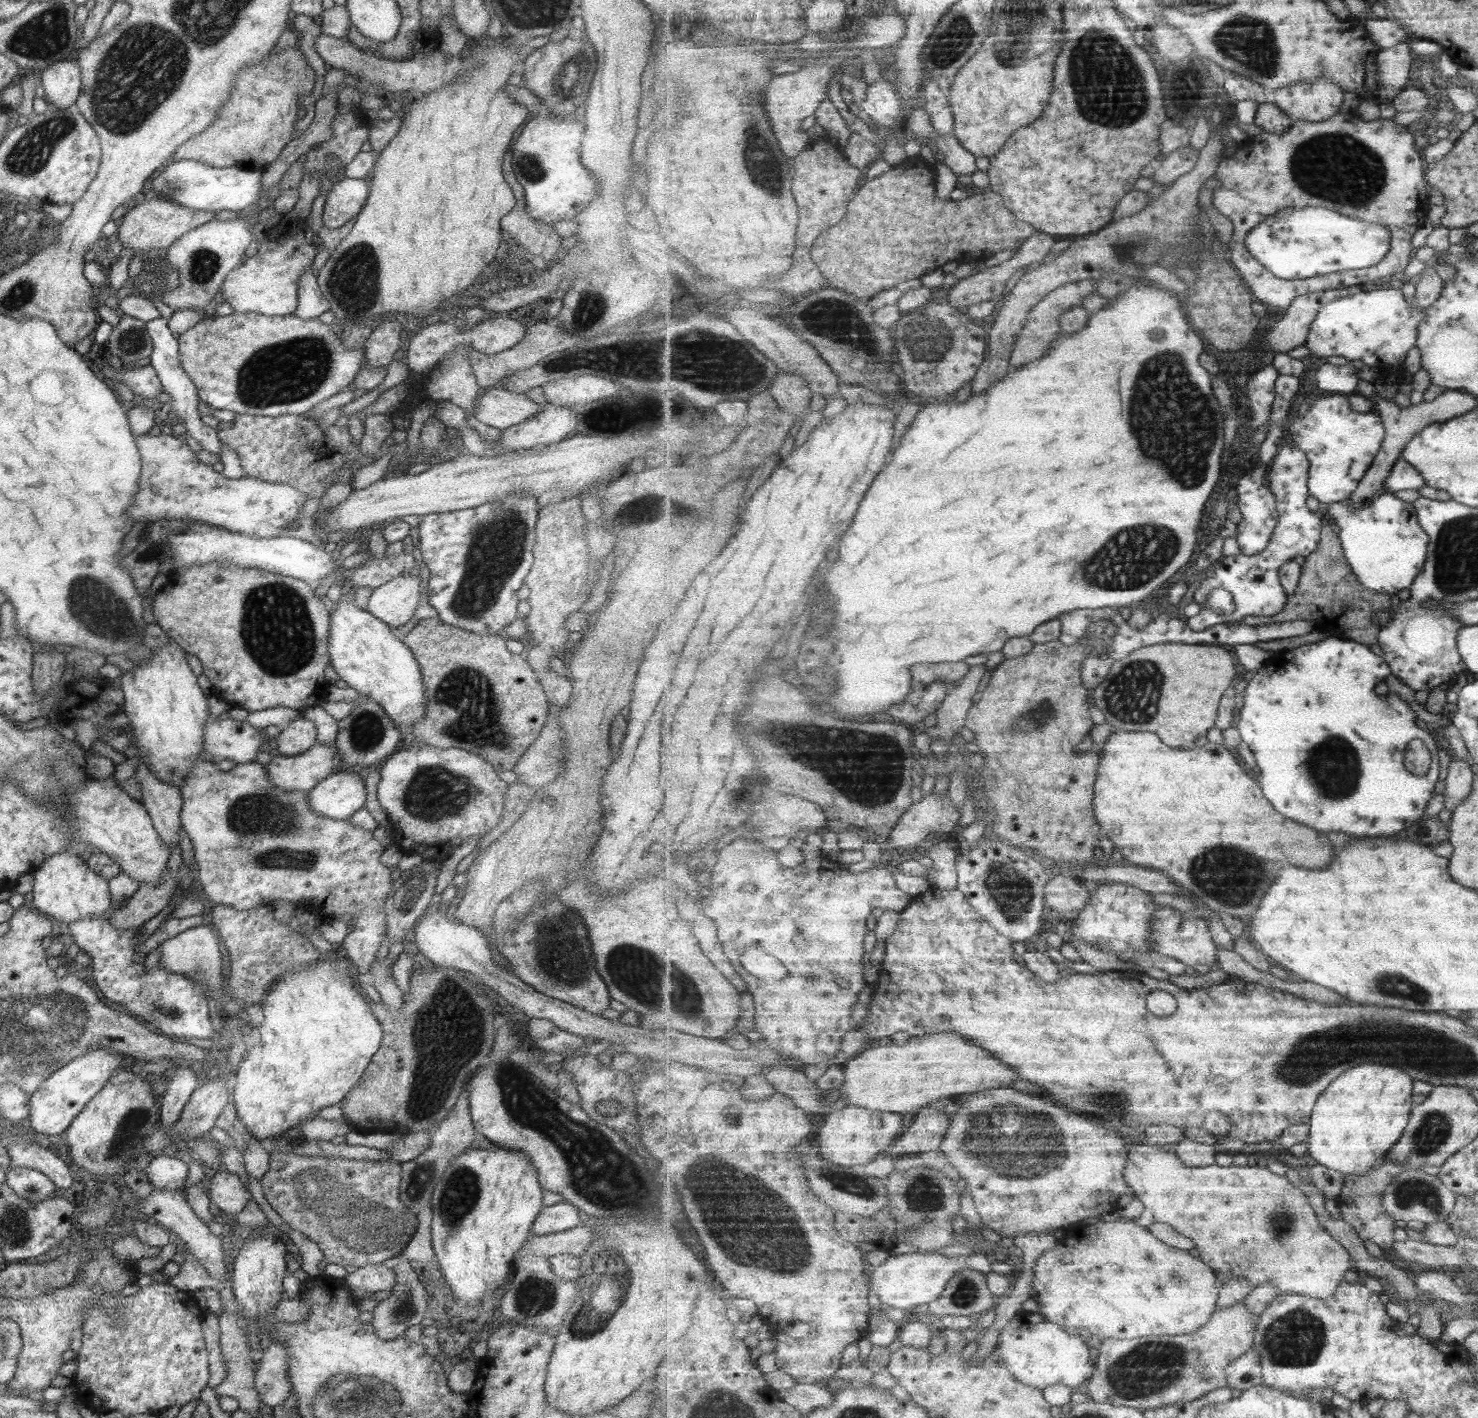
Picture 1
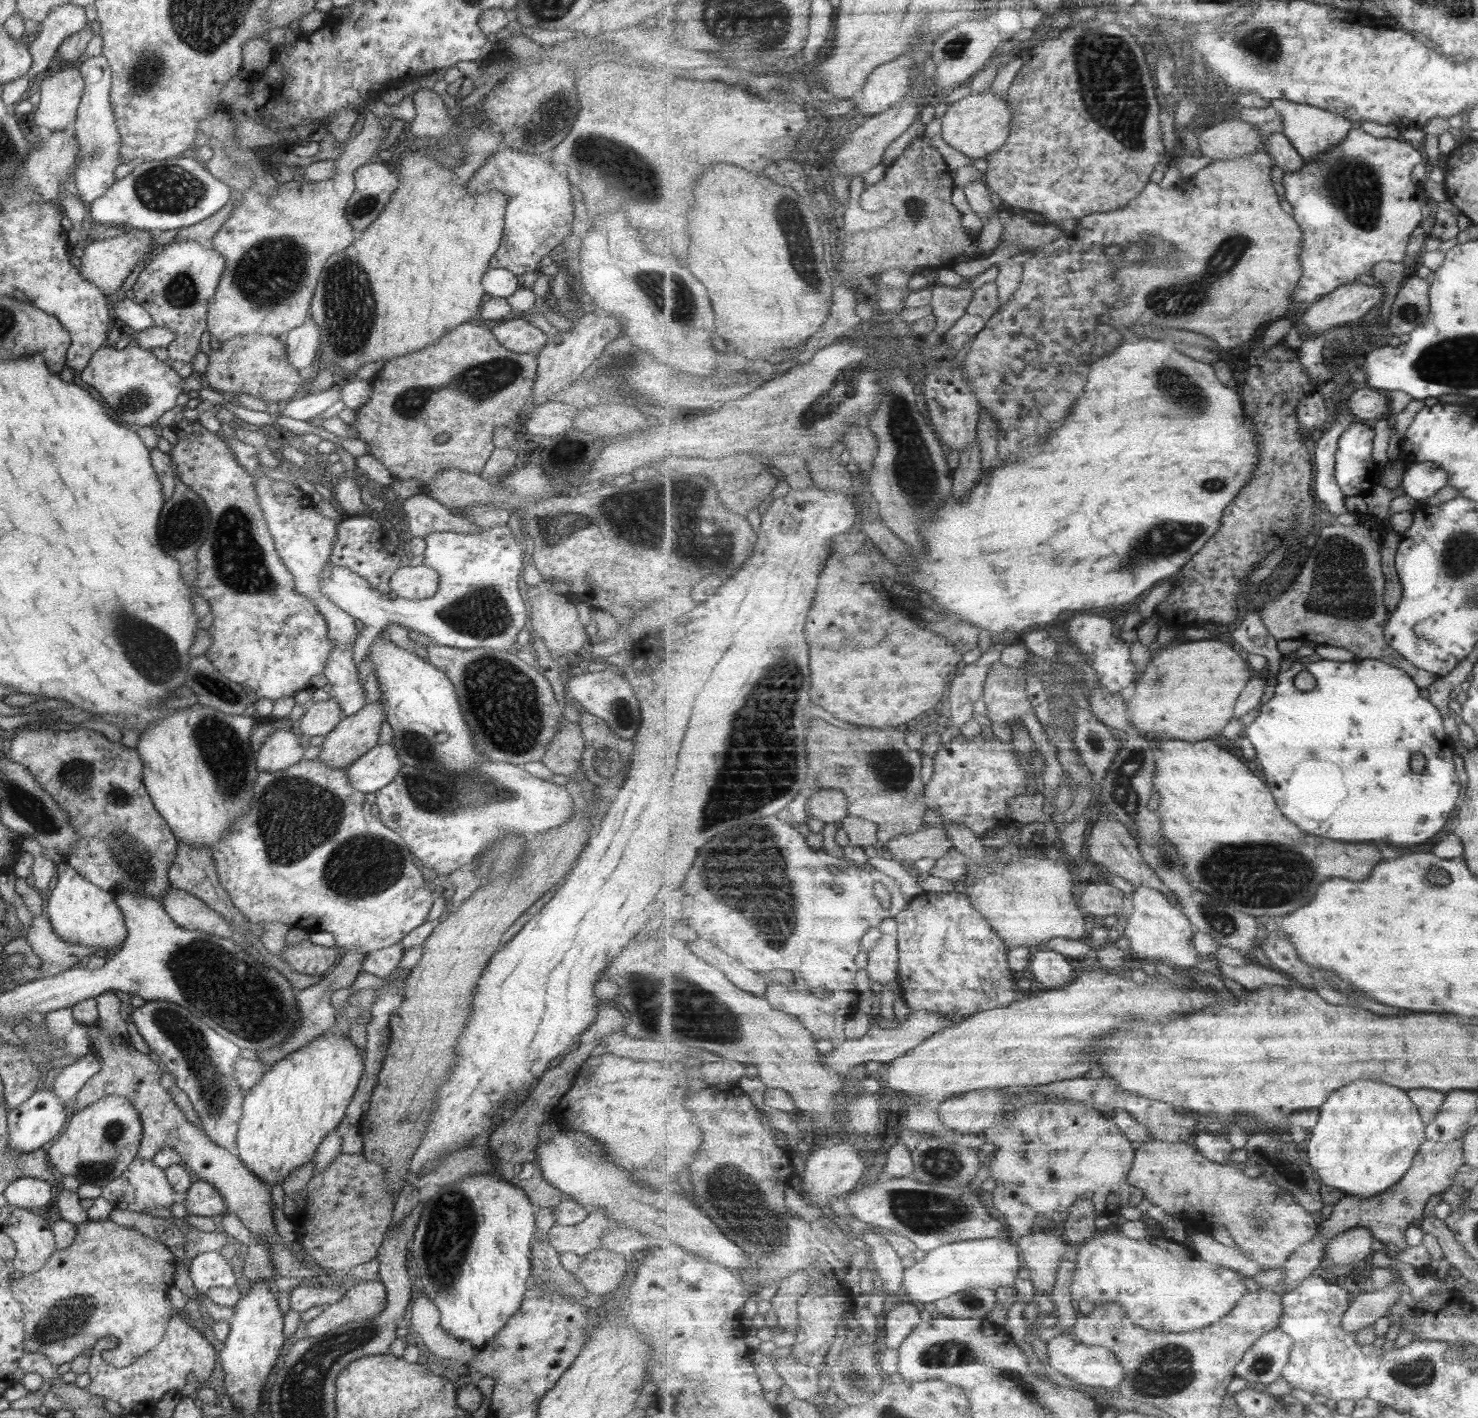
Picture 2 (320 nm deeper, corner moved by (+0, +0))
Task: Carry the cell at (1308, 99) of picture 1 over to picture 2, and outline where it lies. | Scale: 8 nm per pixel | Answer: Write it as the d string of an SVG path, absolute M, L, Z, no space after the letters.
M1275 99L1270 104L1279 109L1284 118L1284 133L1305 162L1312 162L1319 155L1327 153L1330 148L1341 144L1349 134L1353 124L1343 114L1333 114L1319 106L1309 103L1291 102L1289 99Z

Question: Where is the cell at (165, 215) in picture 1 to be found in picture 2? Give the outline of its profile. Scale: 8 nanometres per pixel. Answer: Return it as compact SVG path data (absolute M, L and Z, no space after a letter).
M127 228L118 231L110 239L89 239L83 242L83 255L80 257L78 273L81 278L96 286L105 296L120 295L120 288L130 270L139 262L149 249L160 247L149 237L149 231Z

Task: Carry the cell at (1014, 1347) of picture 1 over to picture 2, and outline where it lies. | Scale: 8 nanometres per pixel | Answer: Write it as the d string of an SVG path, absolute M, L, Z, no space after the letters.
M1063 1332L1047 1342L1049 1364L1067 1379L1094 1387L1102 1393L1110 1394L1125 1381L1125 1370L1117 1354L1101 1346L1087 1346L1079 1342L1072 1334Z

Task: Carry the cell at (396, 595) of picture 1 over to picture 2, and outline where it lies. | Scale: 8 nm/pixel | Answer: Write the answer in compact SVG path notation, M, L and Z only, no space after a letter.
M403 564L389 579L390 590L405 600L421 600L435 594L439 583L438 569L424 564Z

